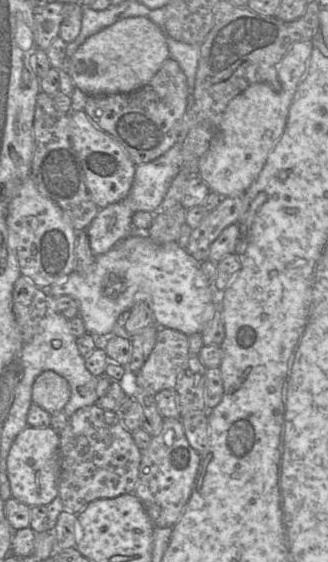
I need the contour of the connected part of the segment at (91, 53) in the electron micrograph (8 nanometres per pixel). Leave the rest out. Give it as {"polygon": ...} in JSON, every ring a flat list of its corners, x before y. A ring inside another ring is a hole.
{"polygon":[[129,17,90,36,71,57,66,58,63,69,75,87,88,95,129,94,148,84,169,56,166,34,159,26,146,17]]}

